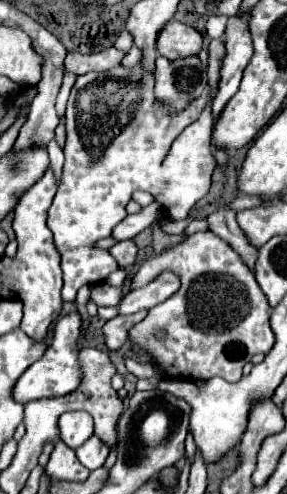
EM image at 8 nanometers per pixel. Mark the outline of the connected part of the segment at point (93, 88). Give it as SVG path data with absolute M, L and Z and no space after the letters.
M122 65L100 71L100 73L86 73L80 75L70 91L66 115L66 163L62 169L62 181L58 187L58 193L54 197L54 203L48 211L48 227L54 233L54 243L62 259L62 271L64 271L64 287L62 287L62 299L74 301L76 293L84 285L100 285L106 281L106 277L118 269L116 259L110 255L108 249L96 247L96 241L102 237L110 237L112 229L124 221L126 205L132 199L134 191L148 191L150 195L160 195L168 187L162 179L160 165L166 159L172 141L188 127L192 121L200 117L204 107L210 103L210 85L206 85L204 93L190 101L180 113L170 113L166 105L160 105L154 95L154 73L148 69L142 69L140 65L126 69Z

